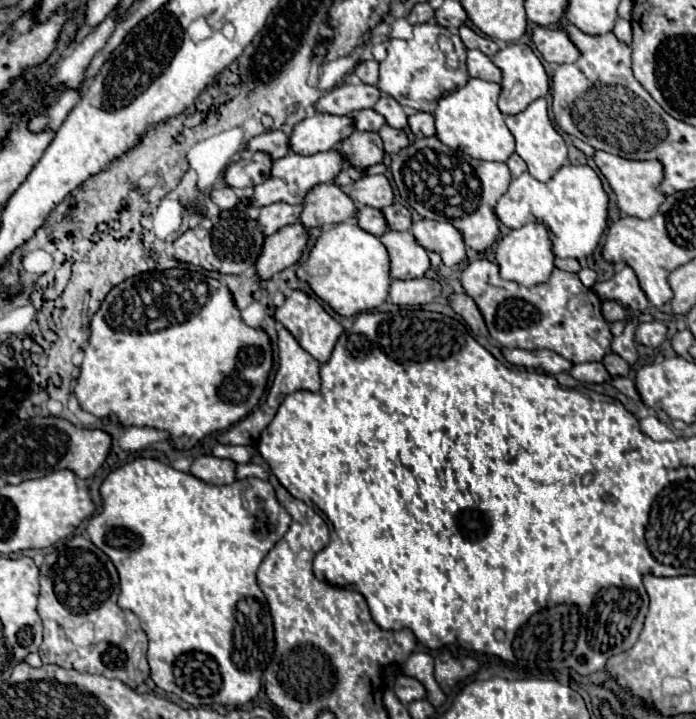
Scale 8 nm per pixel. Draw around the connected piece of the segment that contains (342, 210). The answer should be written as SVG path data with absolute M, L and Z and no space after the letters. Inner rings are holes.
M334 182L330 184L318 184L314 186L306 200L304 200L304 210L300 214L300 222L306 228L316 228L316 226L332 226L340 224L346 218L356 216L358 208L354 200Z

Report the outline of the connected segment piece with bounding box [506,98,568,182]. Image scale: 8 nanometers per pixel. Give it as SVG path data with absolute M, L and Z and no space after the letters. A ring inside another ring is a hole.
M546 98L534 100L534 102L532 102L526 110L522 110L520 114L506 116L506 124L508 124L510 132L512 132L514 138L516 138L516 152L518 152L520 158L528 164L528 172L530 172L536 180L540 180L540 182L550 180L550 178L556 174L556 170L568 162L568 146L566 146L566 142L564 142L562 134L558 134L556 128L554 128L554 124L550 122Z

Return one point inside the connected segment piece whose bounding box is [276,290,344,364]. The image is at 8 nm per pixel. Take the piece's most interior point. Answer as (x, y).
(316, 331)

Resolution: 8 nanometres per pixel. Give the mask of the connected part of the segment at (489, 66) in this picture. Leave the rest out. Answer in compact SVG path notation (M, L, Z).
M468 50L468 72L472 78L486 82L500 82L502 70L480 50Z

